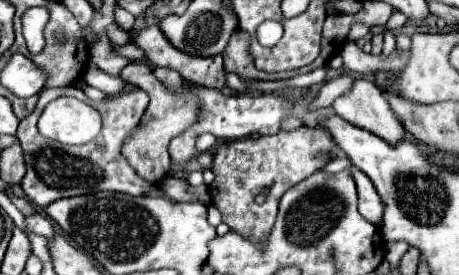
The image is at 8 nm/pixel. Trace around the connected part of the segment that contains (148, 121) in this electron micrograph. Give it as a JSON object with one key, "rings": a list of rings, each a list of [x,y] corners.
{"rings":[[[130,62],[120,72],[120,76],[128,84],[146,90],[146,94],[150,96],[150,108],[146,108],[146,112],[140,118],[140,124],[136,126],[136,130],[124,140],[124,144],[122,144],[122,156],[140,174],[140,178],[144,178],[150,184],[156,184],[170,170],[168,142],[176,134],[182,134],[182,130],[186,130],[186,126],[190,126],[190,122],[194,122],[194,118],[196,118],[194,98],[178,98],[176,94],[170,94],[170,90],[166,90],[162,86],[162,82],[158,82],[154,78],[152,68],[148,68],[148,64],[144,64],[144,62]]]}

